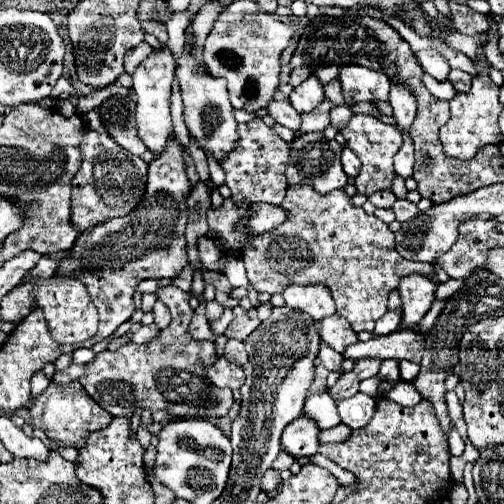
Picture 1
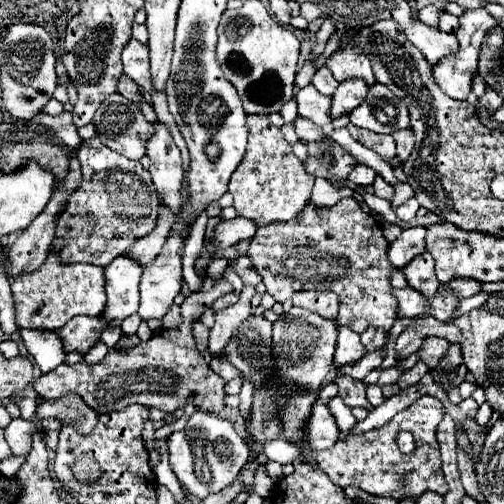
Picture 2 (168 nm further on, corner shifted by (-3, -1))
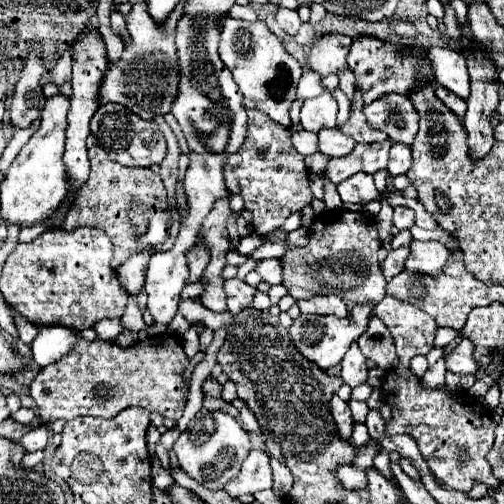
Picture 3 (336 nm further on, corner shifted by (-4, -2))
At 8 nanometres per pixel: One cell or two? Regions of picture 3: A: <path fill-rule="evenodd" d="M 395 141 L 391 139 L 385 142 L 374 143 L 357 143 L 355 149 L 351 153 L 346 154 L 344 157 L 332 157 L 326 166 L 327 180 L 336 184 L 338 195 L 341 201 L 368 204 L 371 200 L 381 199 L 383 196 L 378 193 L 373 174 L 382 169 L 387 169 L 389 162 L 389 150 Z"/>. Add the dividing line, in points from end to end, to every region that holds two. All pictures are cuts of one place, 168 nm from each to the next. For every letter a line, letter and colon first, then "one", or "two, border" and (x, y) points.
A: two, border (372, 174), (356, 172), (343, 179), (337, 185)

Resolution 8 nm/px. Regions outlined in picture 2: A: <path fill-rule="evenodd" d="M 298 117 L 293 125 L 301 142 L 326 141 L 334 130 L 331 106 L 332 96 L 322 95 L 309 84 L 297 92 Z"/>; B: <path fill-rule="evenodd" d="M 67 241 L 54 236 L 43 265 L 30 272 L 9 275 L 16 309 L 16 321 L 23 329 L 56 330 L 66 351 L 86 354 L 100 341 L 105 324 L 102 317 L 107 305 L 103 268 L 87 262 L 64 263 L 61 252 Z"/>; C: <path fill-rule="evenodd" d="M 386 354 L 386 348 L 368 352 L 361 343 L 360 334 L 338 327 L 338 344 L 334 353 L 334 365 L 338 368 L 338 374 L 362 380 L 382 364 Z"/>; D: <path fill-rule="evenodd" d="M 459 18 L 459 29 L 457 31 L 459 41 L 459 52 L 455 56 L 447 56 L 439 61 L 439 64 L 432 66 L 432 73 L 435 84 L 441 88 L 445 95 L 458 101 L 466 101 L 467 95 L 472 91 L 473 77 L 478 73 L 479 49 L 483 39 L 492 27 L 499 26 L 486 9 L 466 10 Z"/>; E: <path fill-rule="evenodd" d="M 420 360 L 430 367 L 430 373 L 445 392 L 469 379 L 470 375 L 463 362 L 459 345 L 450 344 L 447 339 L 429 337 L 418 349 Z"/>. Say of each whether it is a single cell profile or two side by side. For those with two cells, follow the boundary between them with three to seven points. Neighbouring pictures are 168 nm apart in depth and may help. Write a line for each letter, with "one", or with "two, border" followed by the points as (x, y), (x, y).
A: two, border (298, 116), (311, 120), (328, 135)
B: two, border (100, 315), (75, 316), (56, 330)
C: two, border (367, 351), (355, 364), (346, 364), (338, 368)
D: one
E: two, border (449, 343), (446, 353), (430, 369)

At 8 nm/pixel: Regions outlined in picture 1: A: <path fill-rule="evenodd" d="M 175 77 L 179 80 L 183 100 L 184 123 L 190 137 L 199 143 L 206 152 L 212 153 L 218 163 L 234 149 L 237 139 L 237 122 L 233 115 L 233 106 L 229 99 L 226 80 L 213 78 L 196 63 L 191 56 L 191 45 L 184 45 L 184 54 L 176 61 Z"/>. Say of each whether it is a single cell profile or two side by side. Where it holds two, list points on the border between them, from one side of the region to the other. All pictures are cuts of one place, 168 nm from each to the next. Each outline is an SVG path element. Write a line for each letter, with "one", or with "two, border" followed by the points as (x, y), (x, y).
A: one

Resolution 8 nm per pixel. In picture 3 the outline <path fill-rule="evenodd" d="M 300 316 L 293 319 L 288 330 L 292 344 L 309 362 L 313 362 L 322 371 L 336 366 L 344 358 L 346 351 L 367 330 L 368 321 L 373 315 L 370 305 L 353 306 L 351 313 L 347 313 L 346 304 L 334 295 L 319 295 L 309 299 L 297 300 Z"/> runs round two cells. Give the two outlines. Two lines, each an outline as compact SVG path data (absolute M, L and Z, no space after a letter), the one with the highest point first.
M319 295L309 299L297 300L303 314L331 315L337 318L348 316L346 304L334 295Z
M370 305L353 306L351 313L345 318L302 313L293 319L287 330L296 350L299 350L309 362L320 367L320 370L328 371L340 363L352 342L357 341L360 335L367 330L368 321L372 315L373 307Z

